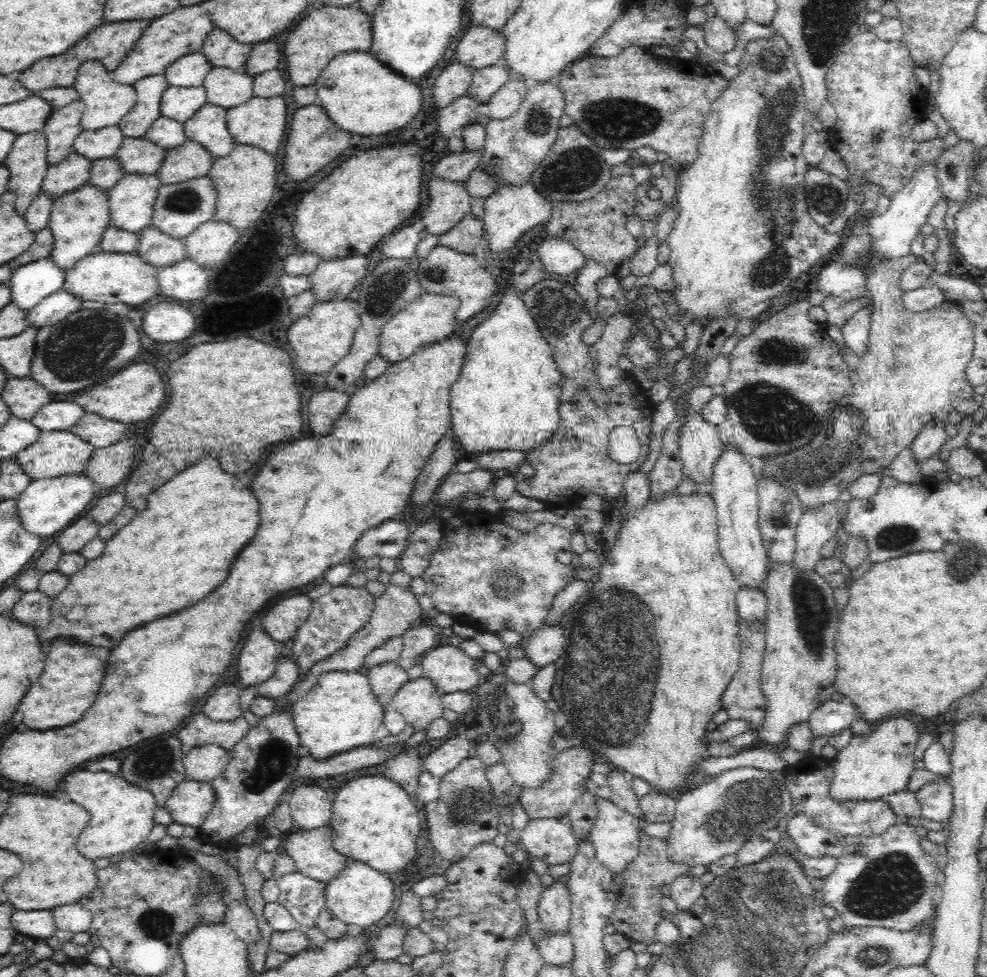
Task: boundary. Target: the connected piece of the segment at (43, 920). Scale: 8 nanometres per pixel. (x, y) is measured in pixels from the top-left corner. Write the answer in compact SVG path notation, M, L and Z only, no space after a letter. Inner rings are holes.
M51 909L39 911L14 910L11 917L12 926L19 934L37 939L50 938L57 929Z

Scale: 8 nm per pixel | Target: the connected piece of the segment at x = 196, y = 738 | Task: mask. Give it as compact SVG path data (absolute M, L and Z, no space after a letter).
M195 714L186 724L186 728L179 730L178 736L182 740L185 754L207 744L216 744L229 752L248 734L250 728L251 725L243 717L228 722L217 722L206 714Z

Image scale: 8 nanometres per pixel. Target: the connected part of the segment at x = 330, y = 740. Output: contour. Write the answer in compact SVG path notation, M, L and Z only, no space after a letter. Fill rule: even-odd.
M344 669L319 676L316 684L294 702L293 722L300 737L300 746L309 748L310 756L320 760L388 736L384 725L385 712L386 709L375 698L366 674L360 670Z

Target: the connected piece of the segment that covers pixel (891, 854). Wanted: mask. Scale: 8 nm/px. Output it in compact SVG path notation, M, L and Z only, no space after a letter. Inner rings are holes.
M798 814L793 817L788 824L788 835L790 835L790 841L793 840L801 850L802 854L806 857L819 857L819 856L833 856L836 860L835 869L826 876L823 880L822 890L824 891L823 904L832 906L835 908L838 915L842 916L845 921L845 926L859 926L859 927L884 927L892 930L897 930L898 932L910 932L912 928L918 926L920 923L926 921L935 912L935 906L937 901L941 897L941 885L943 874L941 873L942 865L939 858L932 856L924 851L921 846L920 838L916 835L915 828L907 824L896 824L891 828L888 828L887 832L884 832L881 836L831 836L828 831L824 828L818 827L813 824L805 814Z

